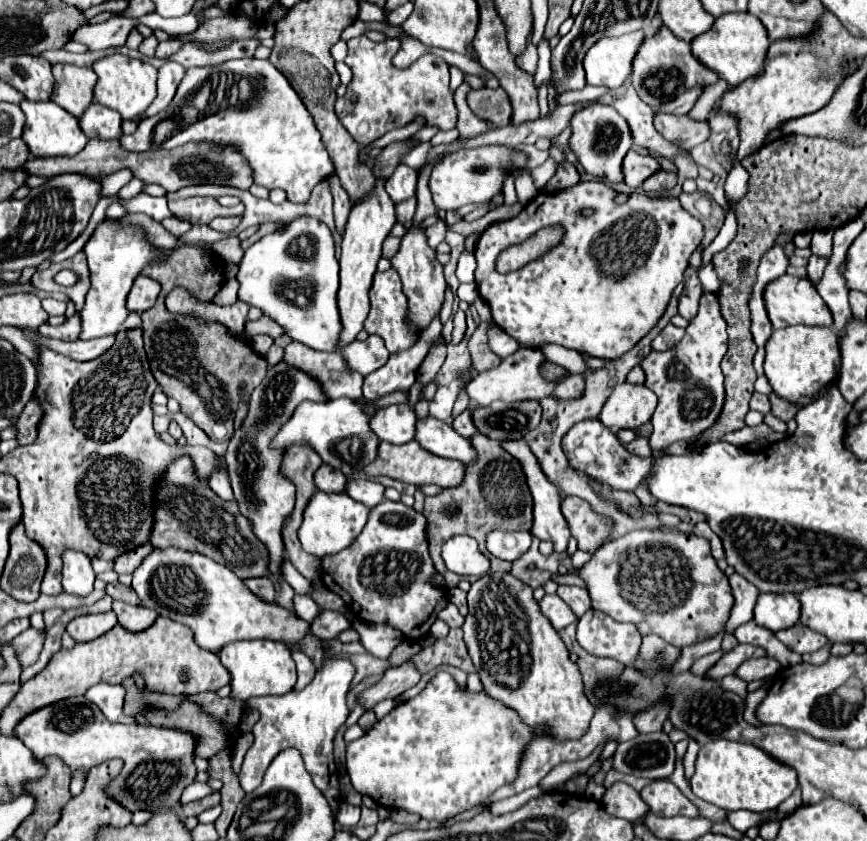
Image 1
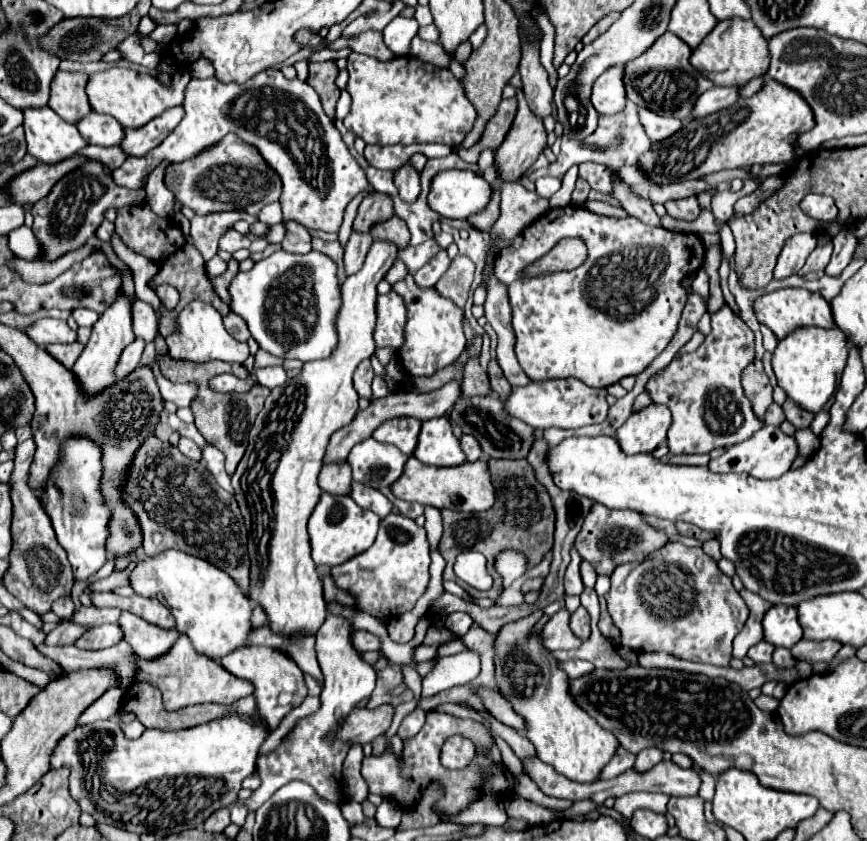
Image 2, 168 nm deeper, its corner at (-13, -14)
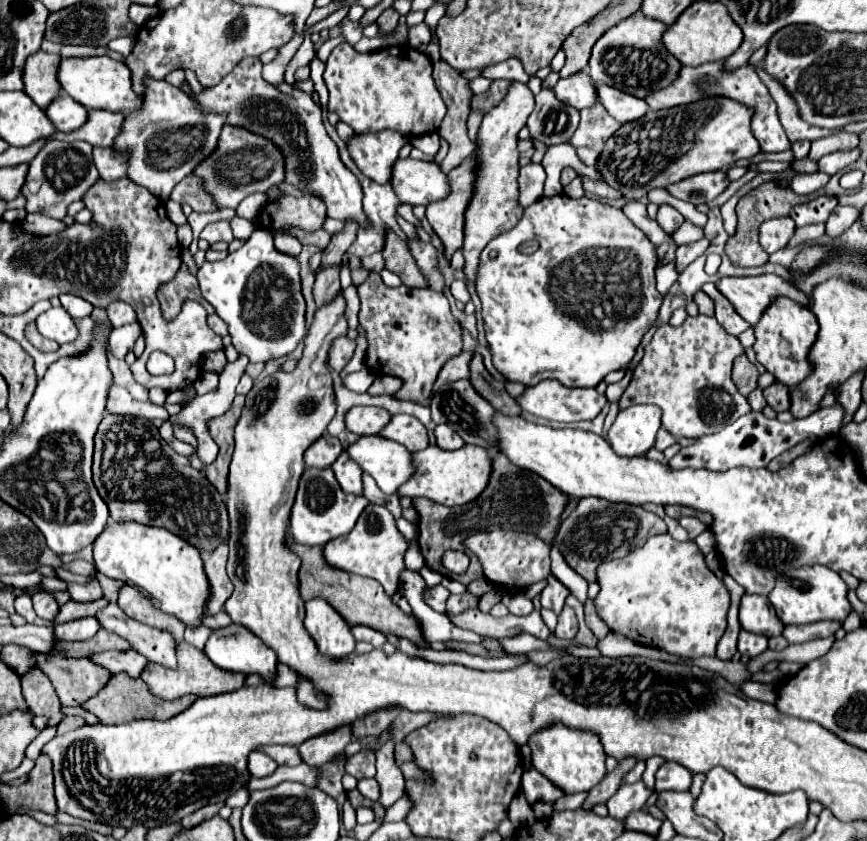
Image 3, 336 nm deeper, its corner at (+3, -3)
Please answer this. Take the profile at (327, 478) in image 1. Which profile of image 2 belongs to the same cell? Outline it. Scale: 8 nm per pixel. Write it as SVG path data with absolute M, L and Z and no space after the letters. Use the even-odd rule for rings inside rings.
M346 462L324 466L318 476L318 484L322 492L328 492L332 496L348 496L352 488L350 466Z

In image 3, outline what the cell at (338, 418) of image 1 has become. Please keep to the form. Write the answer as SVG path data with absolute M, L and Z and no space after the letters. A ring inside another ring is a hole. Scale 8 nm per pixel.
M378 435L360 437L346 451L362 467L362 471L374 477L386 495L394 495L416 471L412 453L408 453L406 447Z

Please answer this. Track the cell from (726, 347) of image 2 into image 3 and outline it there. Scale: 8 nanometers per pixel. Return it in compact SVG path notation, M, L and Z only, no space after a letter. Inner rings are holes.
M688 317L680 327L662 325L644 349L634 377L620 397L620 409L636 403L654 403L662 409L662 425L674 437L702 437L716 433L726 423L750 411L748 399L742 397L730 379L732 361L742 355L740 341L718 325L716 317Z

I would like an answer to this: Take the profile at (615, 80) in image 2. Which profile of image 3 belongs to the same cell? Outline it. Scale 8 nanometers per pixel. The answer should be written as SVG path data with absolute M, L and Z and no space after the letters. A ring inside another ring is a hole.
M576 73L572 77L566 79L558 79L558 83L552 87L556 99L560 99L562 103L576 107L578 111L596 103L596 89L594 89L594 81L584 73Z

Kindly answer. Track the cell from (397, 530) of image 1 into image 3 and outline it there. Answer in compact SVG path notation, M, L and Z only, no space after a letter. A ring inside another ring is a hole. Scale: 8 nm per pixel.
M370 503L362 511L356 527L348 535L344 535L340 539L332 539L324 545L324 557L332 567L338 567L342 571L356 573L362 577L376 579L384 587L386 595L392 597L398 591L400 573L404 569L402 557L404 557L406 549L408 549L408 543L402 537L402 533L398 531L396 521L390 515L390 511L384 505Z

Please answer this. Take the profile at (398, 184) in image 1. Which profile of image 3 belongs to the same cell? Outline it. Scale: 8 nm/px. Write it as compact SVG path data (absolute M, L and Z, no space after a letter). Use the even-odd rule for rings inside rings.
M396 131L356 133L346 145L356 167L376 183L388 183L392 177L392 163L398 159L398 151L408 139Z

